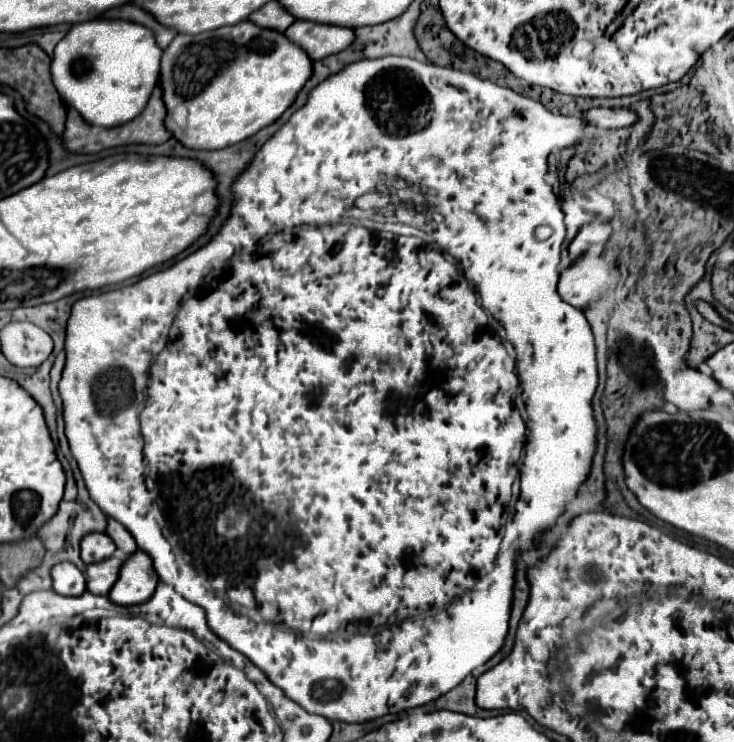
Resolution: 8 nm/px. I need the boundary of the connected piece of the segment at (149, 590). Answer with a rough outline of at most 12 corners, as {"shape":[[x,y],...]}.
{"shape":[[143,550],[121,566],[109,600],[119,606],[143,604],[159,576]]}

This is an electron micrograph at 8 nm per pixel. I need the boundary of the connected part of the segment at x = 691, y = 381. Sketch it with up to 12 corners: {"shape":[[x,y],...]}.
{"shape":[[681,370],[665,400],[683,412],[705,410],[717,382],[699,370]]}

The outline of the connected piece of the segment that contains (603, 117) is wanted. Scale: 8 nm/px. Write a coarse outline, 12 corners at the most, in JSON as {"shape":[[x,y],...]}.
{"shape":[[593,108],[585,118],[601,130],[629,128],[639,116],[629,108]]}

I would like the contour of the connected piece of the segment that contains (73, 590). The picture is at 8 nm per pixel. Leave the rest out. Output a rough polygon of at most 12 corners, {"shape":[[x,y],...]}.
{"shape":[[71,562],[51,570],[53,590],[81,596],[85,574]]}

